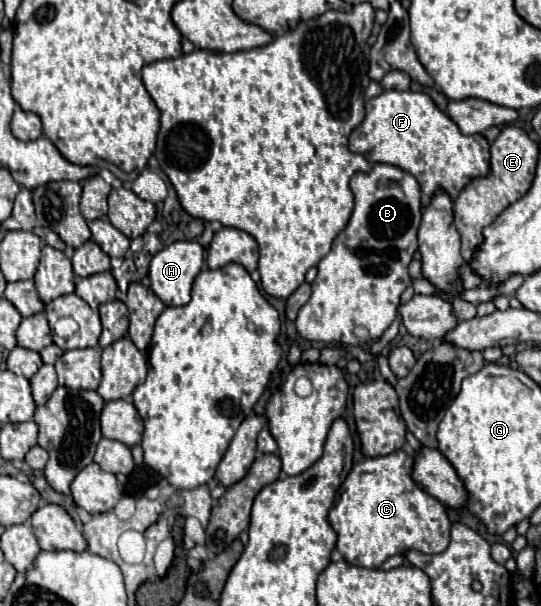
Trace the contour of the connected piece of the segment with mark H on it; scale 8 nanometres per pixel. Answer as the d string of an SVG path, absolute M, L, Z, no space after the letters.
M173 242L171 246L157 252L149 264L149 280L153 292L165 306L183 306L191 300L191 286L203 266L203 246L199 242Z

